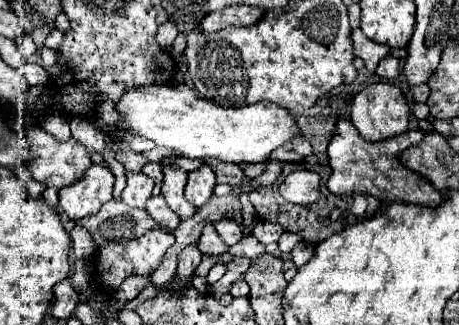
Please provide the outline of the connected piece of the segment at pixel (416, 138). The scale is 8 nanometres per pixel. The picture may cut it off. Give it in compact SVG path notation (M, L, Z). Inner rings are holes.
M340 115L336 129L328 141L328 157L332 175L328 179L328 189L334 195L352 195L352 193L368 193L378 199L392 199L392 201L404 201L404 203L418 203L418 205L438 205L442 201L442 195L426 177L420 173L414 173L412 169L406 169L400 163L400 153L408 149L414 143L420 143L422 131L408 129L406 133L400 133L396 137L390 137L386 141L366 141L354 123L350 123L348 117Z

